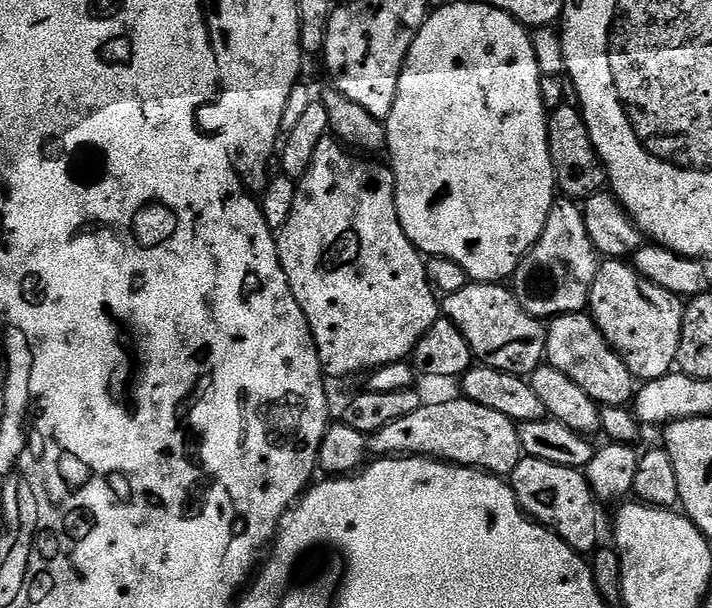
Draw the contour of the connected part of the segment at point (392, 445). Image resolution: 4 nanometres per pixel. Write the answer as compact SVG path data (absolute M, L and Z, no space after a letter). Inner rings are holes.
M467 398L460 400L440 400L437 404L421 403L414 414L406 414L406 418L398 418L382 430L368 436L368 450L373 457L385 456L426 456L443 460L450 464L458 464L466 468L479 468L481 472L490 472L501 478L511 477L514 466L522 459L520 447L520 430L517 421L510 419L498 410L490 410L490 406L478 406L478 402Z

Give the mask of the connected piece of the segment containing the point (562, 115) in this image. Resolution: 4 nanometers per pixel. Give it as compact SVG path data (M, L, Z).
M565 102L560 108L548 112L548 145L550 146L550 158L556 175L557 189L567 199L573 202L583 202L605 187L606 173L604 171L604 161L601 160L600 154L590 138L590 130L584 121L583 112L580 111L579 107L572 105L571 108L570 104Z

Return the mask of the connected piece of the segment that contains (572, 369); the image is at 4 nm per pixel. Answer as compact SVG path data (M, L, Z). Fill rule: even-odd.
M587 311L551 317L546 328L546 360L551 367L582 386L597 405L623 408L633 403L634 377Z

